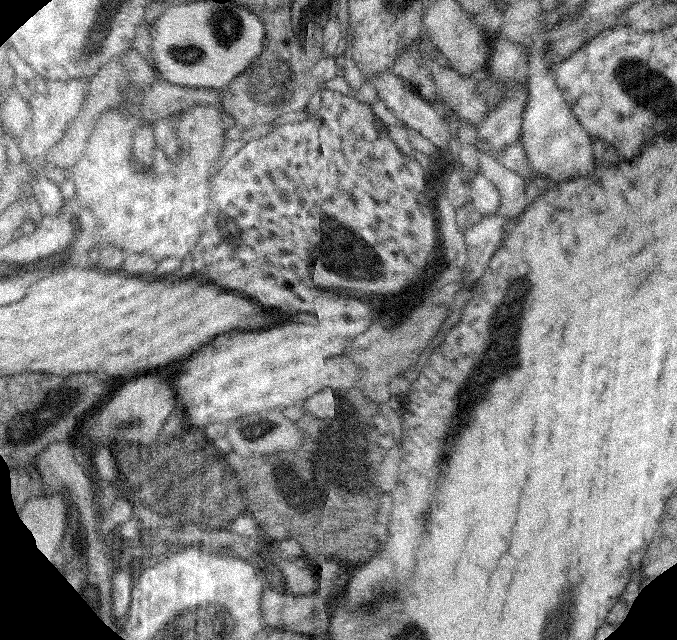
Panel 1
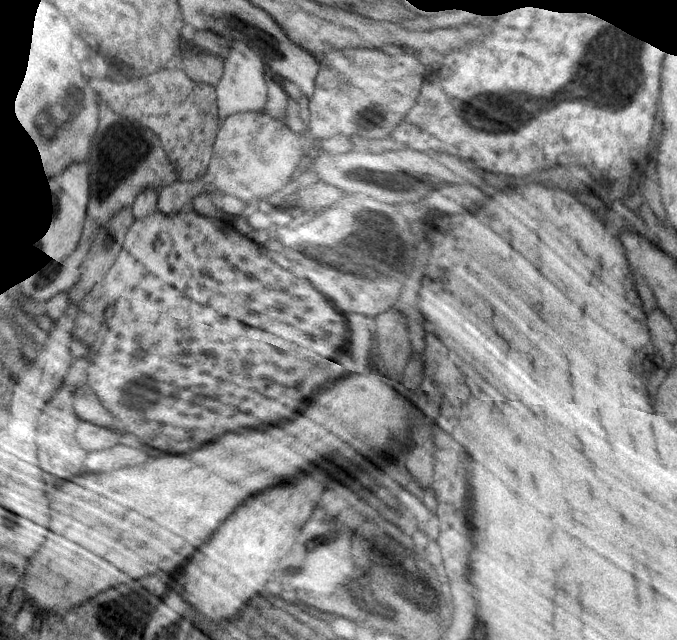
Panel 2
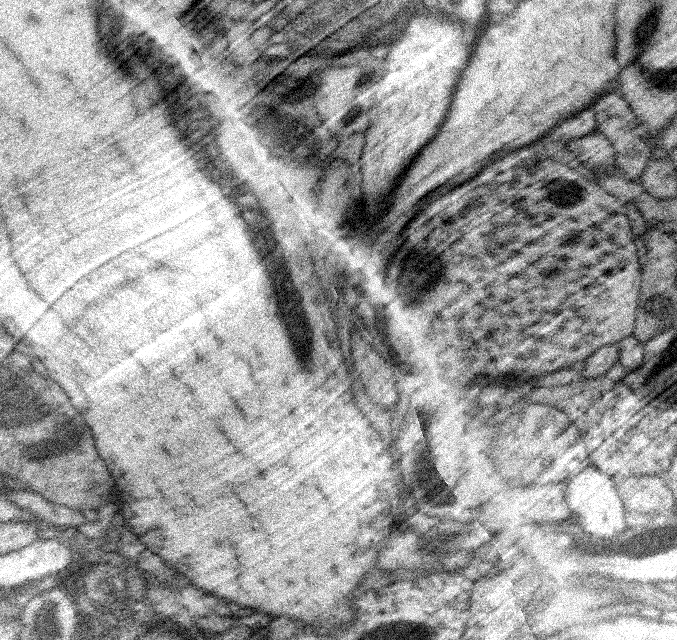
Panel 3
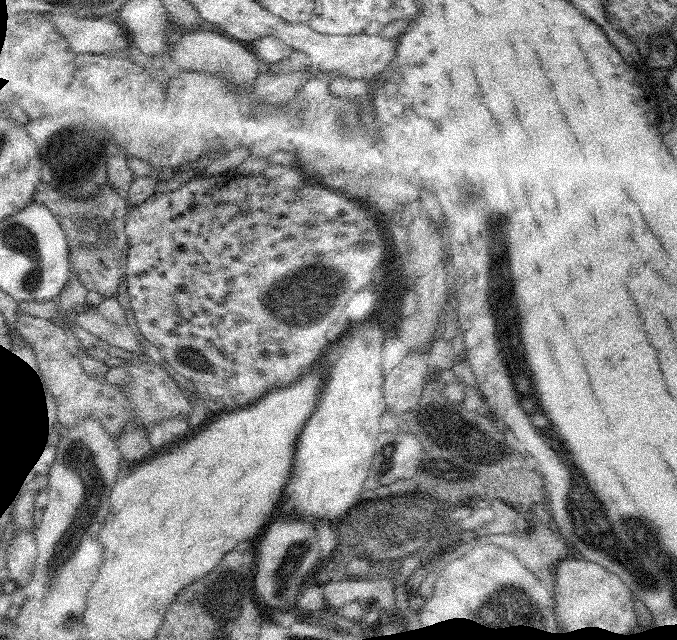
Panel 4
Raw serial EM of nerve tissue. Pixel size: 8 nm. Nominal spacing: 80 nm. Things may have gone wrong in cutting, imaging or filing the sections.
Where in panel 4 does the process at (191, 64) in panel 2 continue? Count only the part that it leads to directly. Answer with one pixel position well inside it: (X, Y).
(85, 34)

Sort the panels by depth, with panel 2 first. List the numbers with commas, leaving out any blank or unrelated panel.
2, 3, 4, 1

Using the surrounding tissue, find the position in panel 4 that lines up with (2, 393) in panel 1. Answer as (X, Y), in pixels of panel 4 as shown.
(179, 636)

